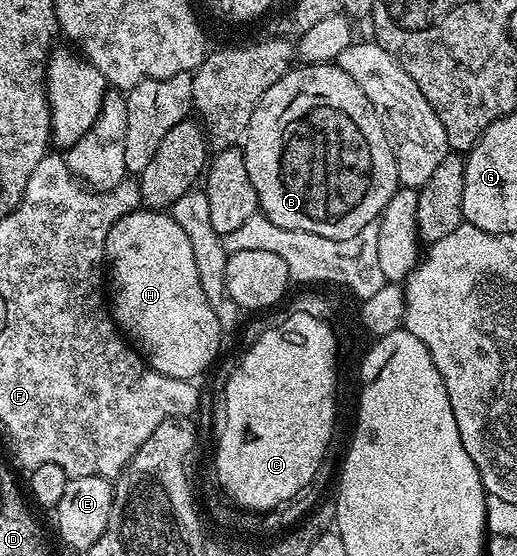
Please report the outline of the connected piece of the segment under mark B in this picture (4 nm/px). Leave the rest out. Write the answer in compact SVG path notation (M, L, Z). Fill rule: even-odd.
M309 63L307 65L293 66L287 71L266 93L262 93L262 101L254 109L254 117L250 117L248 132L242 140L242 150L246 161L246 173L250 173L250 181L254 185L254 193L258 197L259 214L265 215L274 225L282 225L282 229L298 229L306 233L318 233L318 237L330 237L334 241L342 241L346 237L354 237L366 229L366 225L377 222L386 209L387 202L400 187L398 165L394 161L392 140L385 128L384 120L374 104L362 93L358 81L350 77L335 63Z

